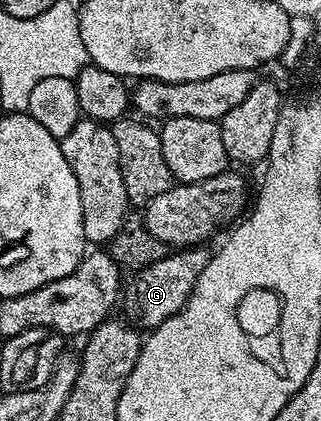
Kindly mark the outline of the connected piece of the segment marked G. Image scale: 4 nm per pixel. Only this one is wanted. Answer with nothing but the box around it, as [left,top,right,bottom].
[124,246,212,330]

